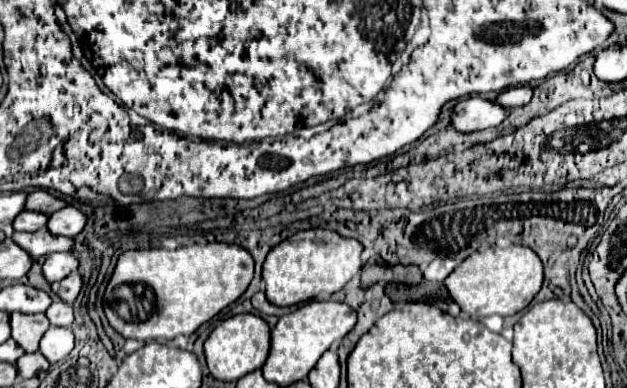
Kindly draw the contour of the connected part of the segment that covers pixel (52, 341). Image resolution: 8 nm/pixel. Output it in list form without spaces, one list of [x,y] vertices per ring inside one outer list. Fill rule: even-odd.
[[[50,326],[40,340],[40,352],[42,356],[46,356],[50,364],[68,356],[72,348],[74,348],[74,334],[70,328]]]

